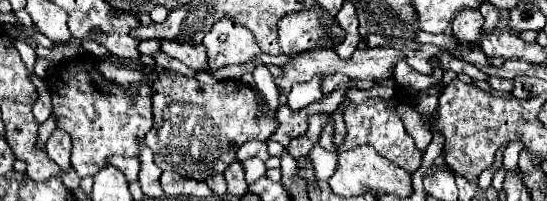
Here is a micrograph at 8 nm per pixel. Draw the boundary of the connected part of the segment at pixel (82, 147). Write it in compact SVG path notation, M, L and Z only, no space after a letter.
M94 59L72 61L68 65L58 67L56 73L50 75L50 91L52 91L52 105L54 115L58 117L58 127L64 129L74 143L74 159L70 159L72 167L80 177L96 175L102 167L106 167L106 159L110 155L124 155L124 157L138 157L138 145L144 141L144 135L152 129L152 81L156 73L150 73L146 81L134 87L134 97L126 97L124 89L100 77Z

